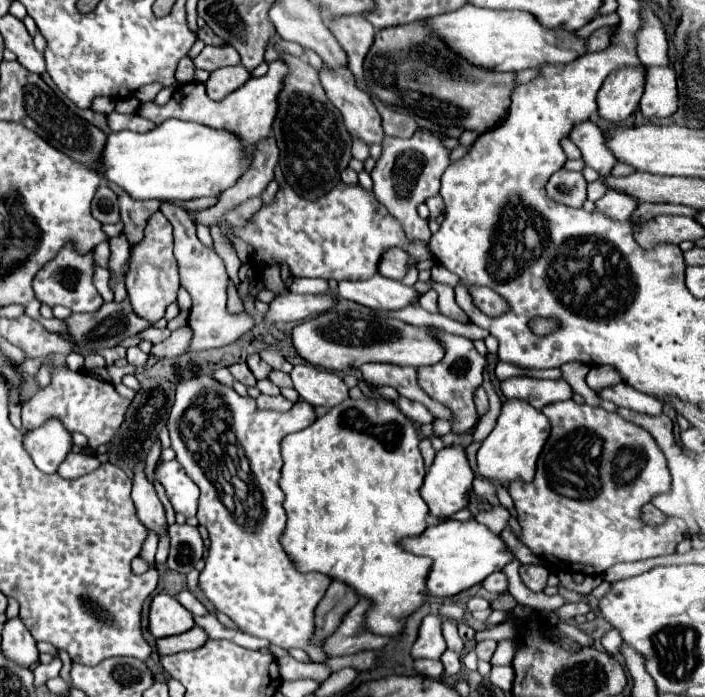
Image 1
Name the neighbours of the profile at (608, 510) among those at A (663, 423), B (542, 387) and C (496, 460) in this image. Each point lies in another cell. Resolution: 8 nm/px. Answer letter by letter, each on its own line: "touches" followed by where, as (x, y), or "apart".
A: touches (641, 426)
B: touches (555, 401)
C: touches (539, 455)

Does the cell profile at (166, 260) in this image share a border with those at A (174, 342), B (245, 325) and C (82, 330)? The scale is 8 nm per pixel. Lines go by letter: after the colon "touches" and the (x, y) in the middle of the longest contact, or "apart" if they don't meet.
A: apart
B: touches (173, 245)
C: touches (136, 312)

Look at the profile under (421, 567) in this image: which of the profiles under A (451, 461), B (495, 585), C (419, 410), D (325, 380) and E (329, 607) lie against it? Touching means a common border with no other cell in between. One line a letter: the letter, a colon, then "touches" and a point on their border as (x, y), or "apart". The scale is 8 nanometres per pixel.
A: touches (422, 496)
B: apart
C: touches (405, 415)
D: touches (339, 403)
E: touches (349, 586)

